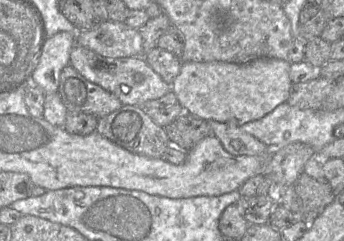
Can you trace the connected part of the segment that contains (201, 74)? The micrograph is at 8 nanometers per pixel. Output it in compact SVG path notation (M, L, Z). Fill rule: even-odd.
M258 58L248 63L184 62L171 91L186 113L203 120L241 126L258 120L287 102L292 81L288 60Z

